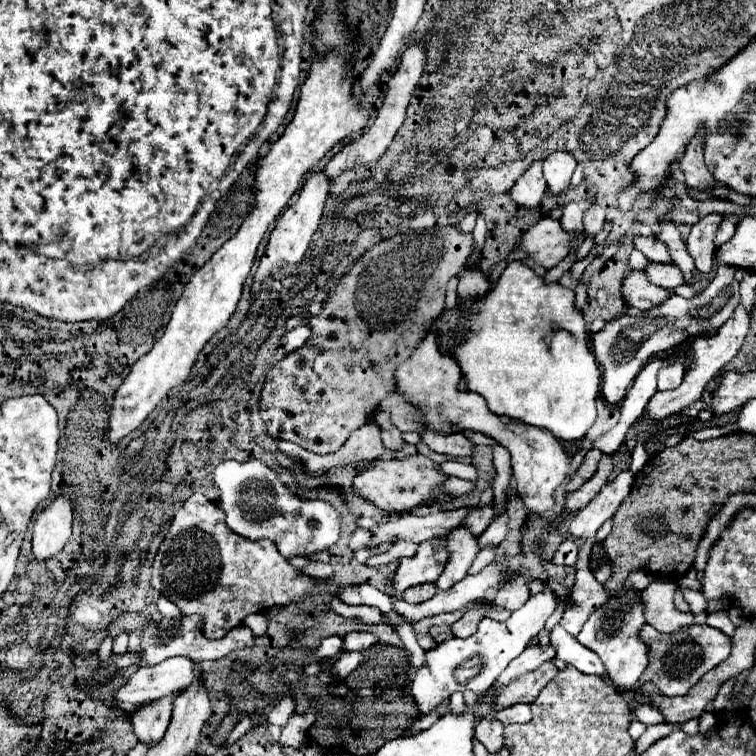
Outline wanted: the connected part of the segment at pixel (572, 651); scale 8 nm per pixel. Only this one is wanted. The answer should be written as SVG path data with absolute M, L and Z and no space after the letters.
M555 625L549 635L551 635L551 643L557 647L557 657L563 663L573 665L583 675L597 675L597 677L603 677L603 679L609 677L609 673L607 673L605 665L601 663L599 655L595 651L583 647L561 625Z

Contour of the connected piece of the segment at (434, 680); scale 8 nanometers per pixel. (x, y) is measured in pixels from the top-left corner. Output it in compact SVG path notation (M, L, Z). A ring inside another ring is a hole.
M547 585L543 593L531 597L521 609L513 611L507 621L493 621L493 619L481 619L479 629L469 639L447 639L439 643L435 649L425 651L425 665L419 667L413 673L411 681L411 695L417 703L415 715L425 717L441 703L449 701L449 697L455 691L471 689L475 693L485 693L499 673L517 657L523 653L523 649L529 645L529 641L543 629L547 617L557 607L557 593Z

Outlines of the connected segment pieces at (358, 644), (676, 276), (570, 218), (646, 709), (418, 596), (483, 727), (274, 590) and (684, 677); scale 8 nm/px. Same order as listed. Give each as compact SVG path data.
M355 631L355 633L349 633L343 637L343 647L347 651L365 651L369 649L373 643L377 643L379 637L373 635L373 633L361 633L361 631Z
M649 263L645 267L645 275L653 285L663 289L675 289L677 285L683 285L681 271L671 263Z
M575 201L567 203L565 209L563 209L563 217L561 217L561 225L565 231L579 231L583 229L583 223L581 223L581 217L583 217L583 209L577 207Z
M639 705L635 709L635 719L645 723L645 725L657 725L657 723L665 723L663 719L663 713L657 711L655 707L649 707L649 705Z
M423 583L423 585L415 585L415 587L407 589L407 591L403 593L403 599L405 599L407 603L423 603L423 601L431 599L435 593L437 593L435 583Z
M483 719L477 725L477 737L487 747L489 753L497 753L503 747L503 725L497 719L493 721Z
M193 493L183 503L183 507L175 513L175 519L171 523L167 539L163 539L163 543L155 555L151 585L163 597L167 597L171 603L175 603L181 609L181 613L201 615L205 619L203 633L207 635L207 639L221 639L233 627L241 625L249 613L261 613L273 605L285 607L291 601L297 601L299 597L309 595L309 591L315 589L317 585L331 587L329 581L315 583L315 579L297 573L295 567L289 565L287 559L283 555L279 555L279 551L275 551L275 545L271 541L267 541L267 539L251 541L251 539L245 539L245 537L233 533L225 525L225 513L201 493Z
M645 625L641 631L641 639L651 647L649 651L649 667L641 675L639 683L631 689L619 687L619 693L633 691L641 693L641 687L651 681L657 685L659 693L665 697L677 697L687 695L689 689L713 667L717 667L721 661L725 661L731 653L731 637L721 633L715 627L709 625L691 625L687 629L679 629L675 633L659 633L651 625Z

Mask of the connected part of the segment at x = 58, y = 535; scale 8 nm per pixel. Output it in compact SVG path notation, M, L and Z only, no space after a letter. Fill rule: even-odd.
M65 493L57 495L35 519L33 525L33 555L45 561L59 553L71 537L73 505Z

